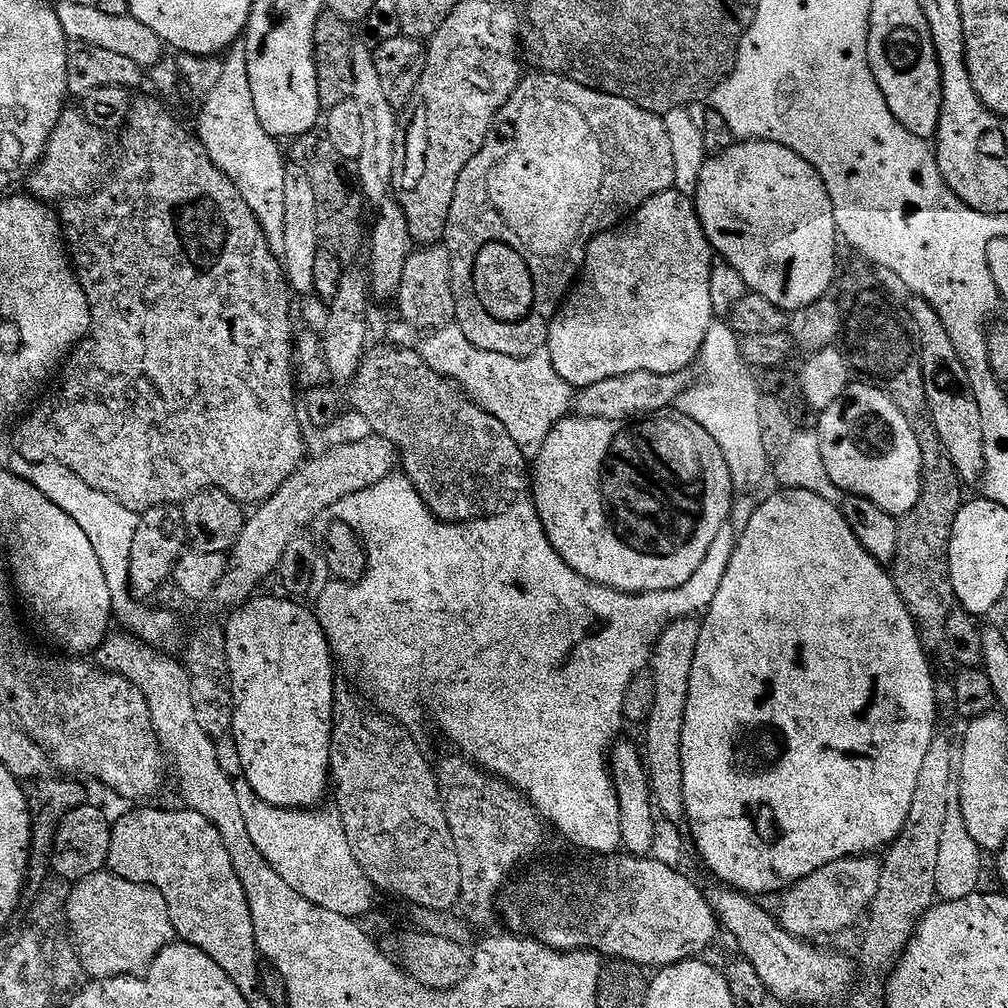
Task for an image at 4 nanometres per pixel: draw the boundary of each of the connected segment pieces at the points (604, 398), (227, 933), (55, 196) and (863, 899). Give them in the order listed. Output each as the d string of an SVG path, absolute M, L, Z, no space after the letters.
M685 370L674 374L650 374L635 372L618 378L606 378L606 382L594 382L588 388L579 389L574 400L574 408L581 416L606 418L632 422L635 416L652 418L669 411L668 407L679 401L680 395L694 382L691 371Z
M144 806L141 812L128 812L120 821L111 825L112 837L108 847L107 871L118 878L126 878L126 882L147 884L154 888L168 907L169 920L173 933L183 943L194 946L208 955L212 961L234 982L237 990L251 997L256 988L256 939L254 938L254 922L250 918L248 899L242 890L242 882L238 882L238 874L234 874L234 866L230 862L230 854L226 854L226 846L218 834L216 827L202 814L191 810L184 812L159 812L156 808Z
M66 110L58 118L54 130L44 147L40 163L27 173L27 195L45 202L63 202L93 191L96 179L104 168L104 159L108 156L109 137L98 126L90 126L84 113L79 110Z
M875 855L848 856L822 870L814 870L806 878L799 880L783 893L778 923L791 936L816 938L812 936L832 936L844 932L851 924L861 923L862 917L871 909L878 894L881 861Z

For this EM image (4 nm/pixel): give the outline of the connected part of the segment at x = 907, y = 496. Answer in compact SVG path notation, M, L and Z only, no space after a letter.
M868 382L856 383L818 416L818 435L822 446L822 460L826 462L826 474L830 474L830 482L834 482L841 493L866 498L874 502L878 510L886 510L886 514L891 516L905 516L907 512L914 510L914 506L918 506L920 492L924 488L922 450L918 446L918 438L910 422L906 422L902 410L898 410L898 406L894 406L892 399L879 387Z

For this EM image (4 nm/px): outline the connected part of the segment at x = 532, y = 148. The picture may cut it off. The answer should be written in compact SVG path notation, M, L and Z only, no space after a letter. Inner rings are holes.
M541 71L525 75L509 101L498 111L483 148L462 170L445 226L444 247L450 256L454 322L468 340L469 329L475 331L476 340L472 344L478 346L478 350L512 358L532 357L547 347L549 326L562 305L558 300L557 304L548 304L548 316L544 316L540 324L536 324L535 302L532 302L529 314L521 322L498 322L486 312L477 295L476 260L488 243L515 243L516 239L512 235L500 234L502 219L505 226L520 239L519 247L525 253L561 256L575 242L582 226L593 215L592 207L595 206L596 199L603 194L608 180L612 183L612 196L620 200L620 208L624 214L638 211L650 198L658 194L673 191L676 182L674 150L670 146L670 134L666 134L663 119L657 113L642 110L628 100L607 96L586 86L578 86L578 82L570 82L562 75ZM467 300L472 304L472 313L464 316L464 303Z

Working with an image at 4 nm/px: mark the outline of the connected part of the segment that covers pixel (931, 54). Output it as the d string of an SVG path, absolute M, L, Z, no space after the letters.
M934 34L928 35L928 48L920 48L920 44L904 44L904 48L868 48L868 61L886 98L886 106L890 106L890 114L894 114L910 134L931 141L940 126L944 106L942 70Z

